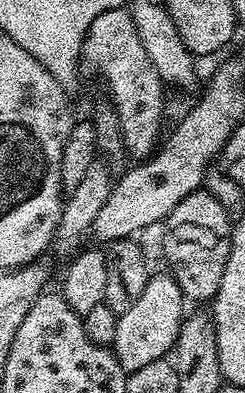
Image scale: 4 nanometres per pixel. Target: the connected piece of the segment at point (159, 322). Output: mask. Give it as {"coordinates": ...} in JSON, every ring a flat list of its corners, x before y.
{"coordinates":[[150,275,147,286,143,286,143,294,139,294,131,310,118,315,111,347,119,366,127,374,156,360,166,359,176,345,181,322,187,312,187,301,172,275,164,275]]}

